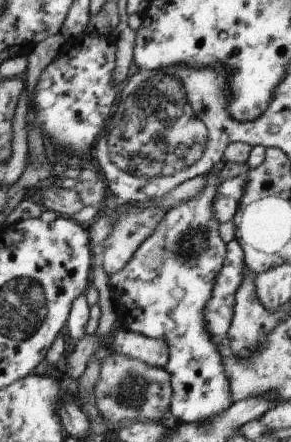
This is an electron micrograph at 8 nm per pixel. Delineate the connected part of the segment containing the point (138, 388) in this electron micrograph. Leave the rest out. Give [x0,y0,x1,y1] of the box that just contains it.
[93,352,172,423]

